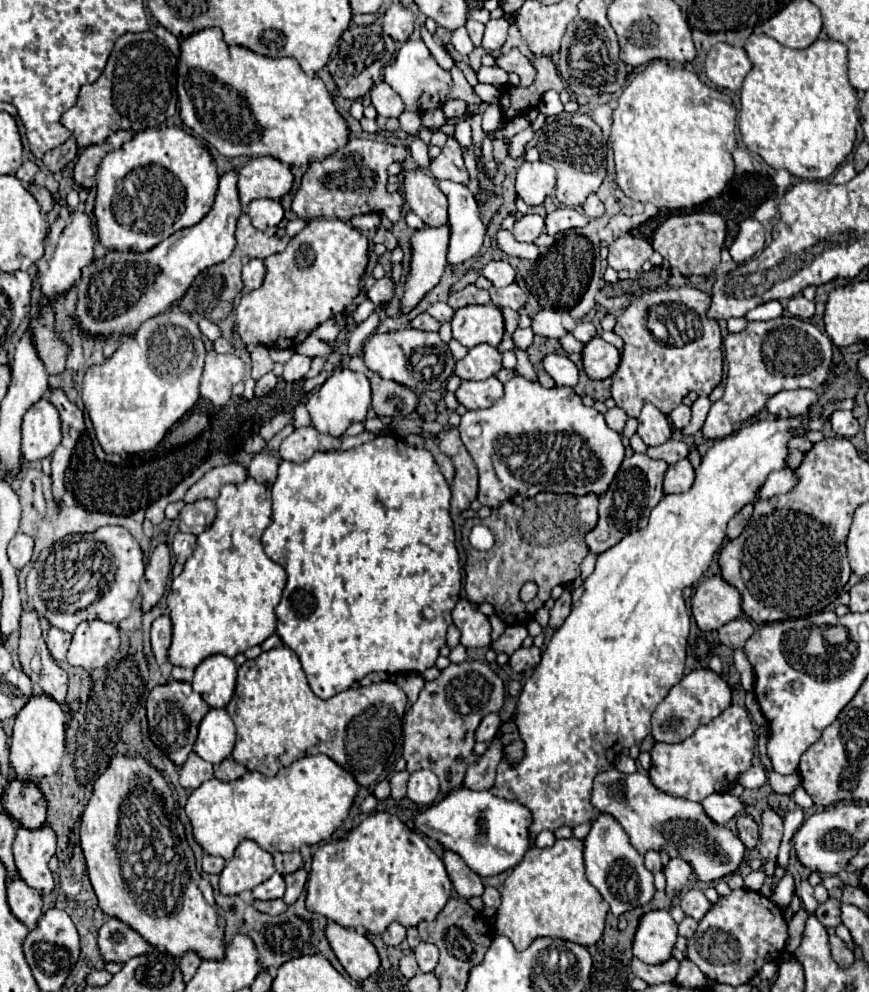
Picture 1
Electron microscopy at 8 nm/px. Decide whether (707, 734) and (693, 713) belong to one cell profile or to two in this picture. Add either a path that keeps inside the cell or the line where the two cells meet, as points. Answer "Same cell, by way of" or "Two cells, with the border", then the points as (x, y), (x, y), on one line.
Two cells, with the border (652, 741), (662, 743), (679, 743), (684, 741), (684, 739), (691, 737), (700, 725), (708, 724), (731, 704)

